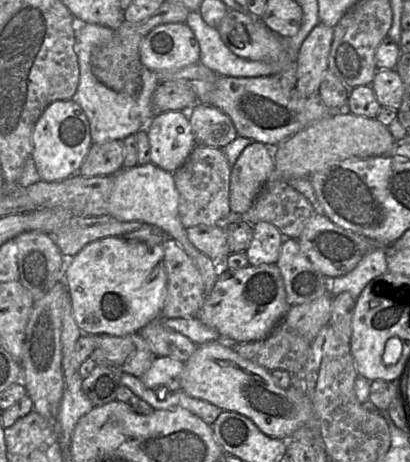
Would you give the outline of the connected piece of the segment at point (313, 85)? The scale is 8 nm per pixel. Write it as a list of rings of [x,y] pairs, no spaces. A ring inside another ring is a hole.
[[[318,24],[304,40],[297,57],[296,90],[299,97],[308,98],[319,93],[328,71],[328,58],[334,28]]]

